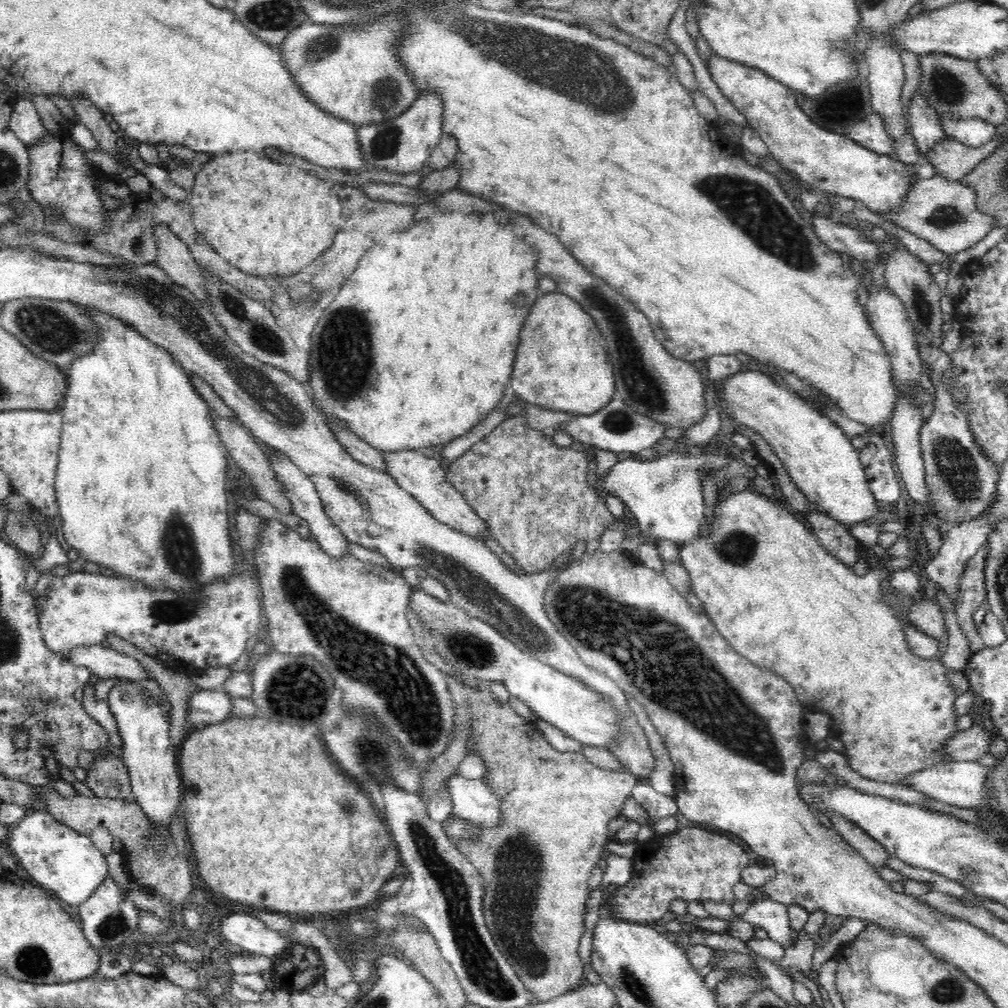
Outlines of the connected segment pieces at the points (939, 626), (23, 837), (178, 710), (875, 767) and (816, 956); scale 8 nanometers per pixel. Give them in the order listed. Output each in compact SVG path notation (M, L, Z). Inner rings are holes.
M927 594L915 599L905 620L912 622L912 626L918 627L920 631L932 635L932 638L942 639L947 631L940 605Z
M49 811L30 812L22 817L16 824L11 826L6 848L14 858L20 861L24 870L40 884L43 889L49 891L53 896L60 898L66 904L82 904L92 896L96 890L108 878L108 862L89 836L72 830L69 826L58 822Z
M108 633L106 640L110 648L136 658L142 664L142 667L148 669L154 675L154 680L160 686L161 694L166 696L166 700L170 702L172 707L169 718L169 722L171 722L169 731L171 732L173 746L176 746L176 758L178 758L181 745L189 734L185 730L187 717L189 716L188 700L192 698L192 694L196 694L201 688L192 682L192 677L178 674L177 671L165 665L161 660L144 654L139 648L126 642L126 640L122 640L117 634Z
M745 489L728 496L727 499L719 499L717 494L717 499L715 517L711 524L711 535L708 537L700 535L700 538L684 542L678 547L681 564L686 567L686 571L690 575L692 591L702 600L706 614L728 644L752 664L775 672L788 684L791 684L803 707L814 706L816 708L817 706L820 712L832 717L832 728L840 732L840 741L837 746L845 755L849 767L860 777L874 782L902 785L903 781L912 777L914 773L946 764L947 758L945 758L943 747L957 734L956 726L959 720L954 709L954 700L958 698L958 693L954 691L952 683L948 681L948 672L952 670L946 669L939 657L920 658L908 647L908 641L906 641L906 635L902 629L905 621L886 603L886 598L881 590L881 584L889 578L889 569L886 566L871 567L864 576L856 575L852 567L844 564L844 561L840 561L824 548L824 545L816 539L816 535L794 512L771 502L767 496Z
M856 917L845 919L841 927L831 934L828 940L812 954L813 968L810 970L807 978L816 985L819 984L818 968L828 959L835 957L837 950L843 944L848 944L854 940L866 928L866 925L866 920L860 920Z

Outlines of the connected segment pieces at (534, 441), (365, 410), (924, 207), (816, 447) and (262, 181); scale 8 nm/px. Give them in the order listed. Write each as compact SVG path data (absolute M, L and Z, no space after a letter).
M524 415L500 422L468 452L452 460L445 477L452 487L464 495L480 519L486 521L492 537L513 556L526 574L550 570L554 562L564 552L570 552L580 540L586 543L598 540L610 526L614 526L614 516L608 510L605 499L588 482L588 453L556 445L552 437L542 430L528 427Z
M436 214L430 220L424 220L409 230L389 234L375 243L359 261L356 270L343 281L340 292L330 305L325 305L322 316L316 323L311 336L310 378L308 386L312 388L313 403L327 420L340 420L345 428L355 432L364 442L367 442L381 452L398 452L398 450L418 450L432 448L438 444L448 444L454 438L464 436L476 424L480 424L486 416L496 408L504 396L504 388L512 378L512 372L518 348L518 336L522 324L528 316L526 308L530 308L536 300L538 276L536 276L536 258L538 253L528 247L524 237L516 236L510 224L498 224L494 216L466 216L466 214Z
M938 173L931 178L914 182L898 210L877 215L891 220L898 227L915 234L917 238L924 238L937 250L948 255L948 259L952 259L958 252L972 248L997 228L996 215L978 209L976 189L959 180L950 181Z
M741 370L723 378L718 392L722 398L721 402L728 406L731 422L749 428L768 442L782 461L794 484L808 497L808 501L816 504L820 510L826 512L842 526L866 522L879 513L881 504L876 502L871 493L862 463L851 440L836 423L818 411L812 402L806 401L804 397L790 389L784 389L770 376L762 372L748 372L748 370Z
M234 152L228 156L216 156L212 158L208 164L200 166L195 173L195 180L192 188L188 190L188 202L192 205L192 219L195 230L198 234L206 236L206 242L212 244L212 248L232 266L236 266L238 270L246 272L246 274L254 274L254 276L294 276L298 272L302 272L308 264L312 264L316 258L320 258L324 254L326 248L330 248L334 243L334 236L339 232L340 224L343 222L342 207L339 196L335 190L332 190L330 196L330 188L326 180L316 178L314 174L294 168L294 166L284 166L278 162L268 160L264 154L256 154L256 152Z

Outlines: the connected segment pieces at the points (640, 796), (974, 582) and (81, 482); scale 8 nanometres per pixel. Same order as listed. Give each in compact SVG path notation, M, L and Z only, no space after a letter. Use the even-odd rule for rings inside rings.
M638 783L633 789L632 798L647 811L654 822L677 812L677 804L673 797L656 792L648 784Z
M980 551L966 563L961 572L959 593L955 600L955 614L962 632L968 637L972 652L986 650L978 629L974 626L974 612L987 602L985 568L987 555Z
M80 306L89 314L91 322L99 328L99 341L91 353L79 356L66 371L65 400L63 402L63 428L58 450L58 470L56 470L56 499L63 520L63 536L76 548L88 562L96 562L102 567L112 568L118 577L134 579L148 585L152 589L172 589L180 593L191 591L198 593L199 588L217 582L234 571L234 556L232 555L232 540L228 525L228 500L226 499L226 462L228 454L226 447L214 427L213 410L202 399L200 393L192 385L191 372L177 362L172 353L144 337L130 323L118 321L114 315L104 311Z

